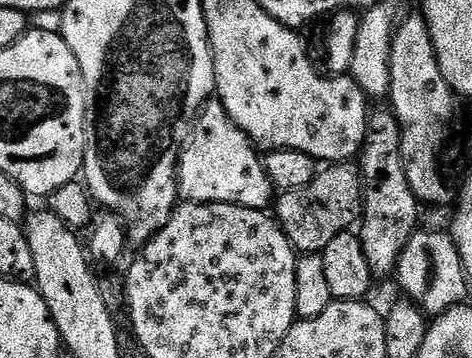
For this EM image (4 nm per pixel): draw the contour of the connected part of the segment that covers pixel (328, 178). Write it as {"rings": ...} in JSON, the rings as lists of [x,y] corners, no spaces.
{"rings":[[[328,166],[317,171],[312,183],[302,186],[301,189],[290,189],[281,191],[278,199],[275,201],[274,211],[275,219],[278,221],[280,228],[286,234],[286,238],[300,254],[320,254],[323,253],[326,246],[330,246],[330,241],[338,238],[338,234],[349,231],[361,219],[364,210],[364,196],[350,196],[344,194],[344,188],[352,188],[352,186],[344,186],[336,182],[336,166]]]}

